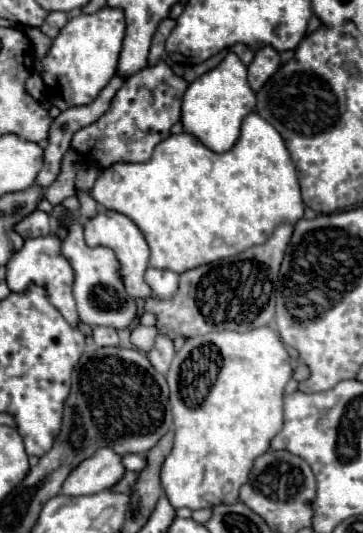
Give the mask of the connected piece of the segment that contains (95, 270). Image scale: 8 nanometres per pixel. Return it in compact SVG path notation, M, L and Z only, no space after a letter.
M71 218L65 228L69 230L69 234L63 240L63 256L69 260L77 274L73 294L81 320L89 326L111 326L115 330L127 330L137 322L139 310L135 298L125 292L115 252L111 248L89 248L83 240L83 226L77 218Z

